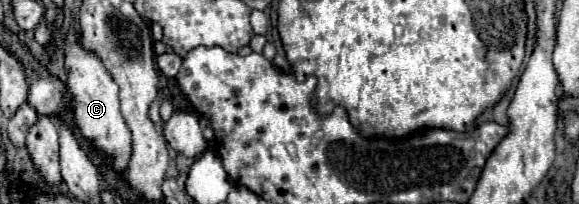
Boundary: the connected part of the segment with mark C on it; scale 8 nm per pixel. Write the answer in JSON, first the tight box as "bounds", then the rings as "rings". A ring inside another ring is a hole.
{"bounds":[64,31,132,171],"rings":[[[70,31],[64,39],[64,69],[68,77],[68,89],[74,97],[74,115],[76,125],[80,127],[82,135],[94,141],[106,155],[114,159],[114,169],[124,171],[128,167],[128,159],[132,155],[132,137],[118,105],[118,85],[110,71],[104,67],[100,57],[94,51],[84,49],[82,37],[76,31]]]}

